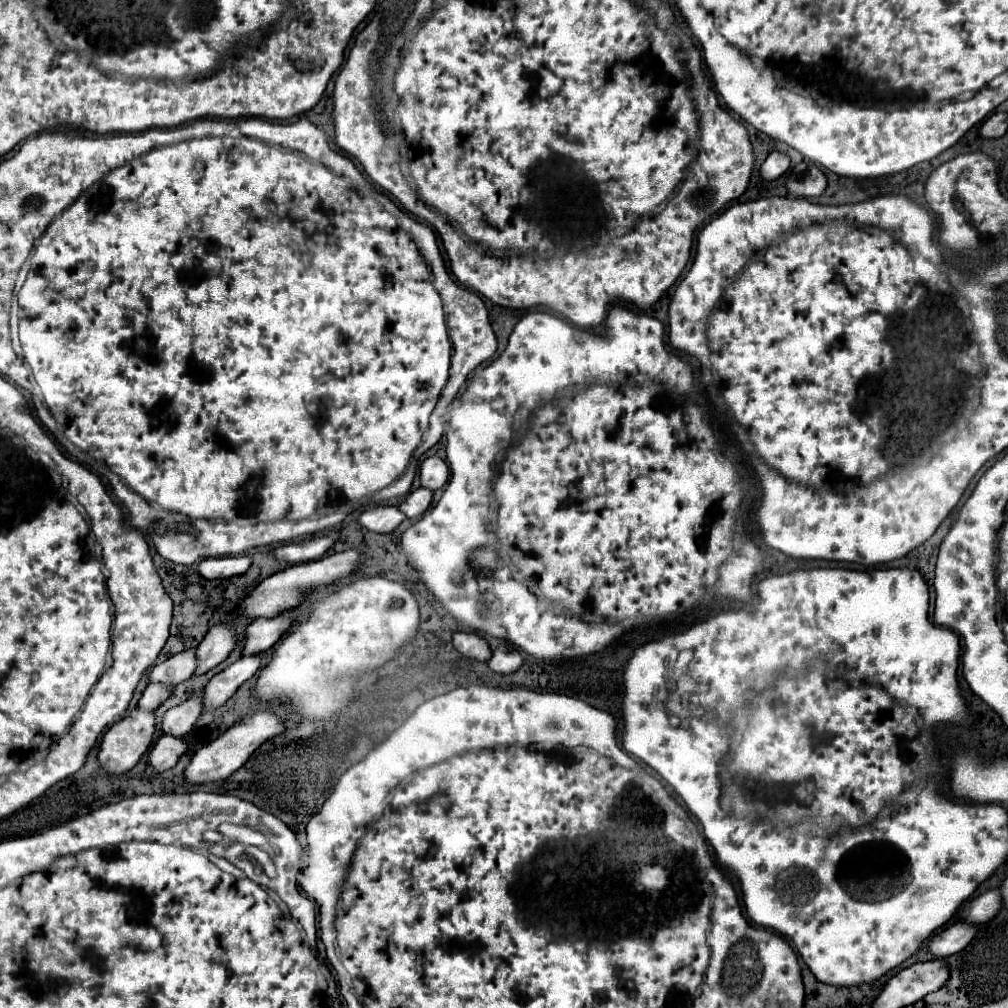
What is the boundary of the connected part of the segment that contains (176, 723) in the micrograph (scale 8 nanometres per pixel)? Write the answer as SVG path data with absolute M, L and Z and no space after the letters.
M196 691L190 699L166 711L162 719L162 731L182 737L192 729L192 725L198 721L202 711L204 711L204 691Z

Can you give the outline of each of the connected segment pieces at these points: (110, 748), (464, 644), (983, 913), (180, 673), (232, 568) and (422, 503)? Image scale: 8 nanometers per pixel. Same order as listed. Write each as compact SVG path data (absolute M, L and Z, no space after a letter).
M136 707L128 717L114 723L106 731L98 751L98 759L104 765L104 771L110 775L120 775L132 769L138 759L148 751L154 733L154 711L144 711Z
M456 631L452 635L452 643L454 647L468 659L476 659L476 661L488 661L492 651L490 645L486 643L486 639L482 639L476 633L466 633L466 631Z
M990 889L972 901L968 901L960 913L960 919L970 923L986 923L990 921L998 911L1002 909L1002 897L1000 889Z
M186 649L182 653L172 655L164 663L156 665L150 673L150 681L162 681L162 683L178 685L178 683L186 681L188 677L192 677L196 667L198 667L196 649Z
M250 555L240 557L218 557L218 559L204 559L198 567L200 575L206 579L228 579L234 575L242 575L252 565Z
M420 487L420 489L412 491L412 493L400 503L400 511L402 511L406 517L420 517L420 515L430 507L432 497L434 497L434 491L432 491L432 489Z

